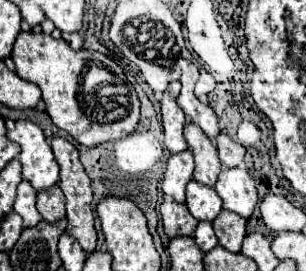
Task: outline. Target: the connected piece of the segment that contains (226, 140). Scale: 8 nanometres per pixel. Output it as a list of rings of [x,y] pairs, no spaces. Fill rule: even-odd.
[[[219,133],[217,139],[217,151],[219,151],[219,159],[225,167],[241,167],[243,165],[243,157],[245,157],[245,147],[235,143],[229,135]]]

